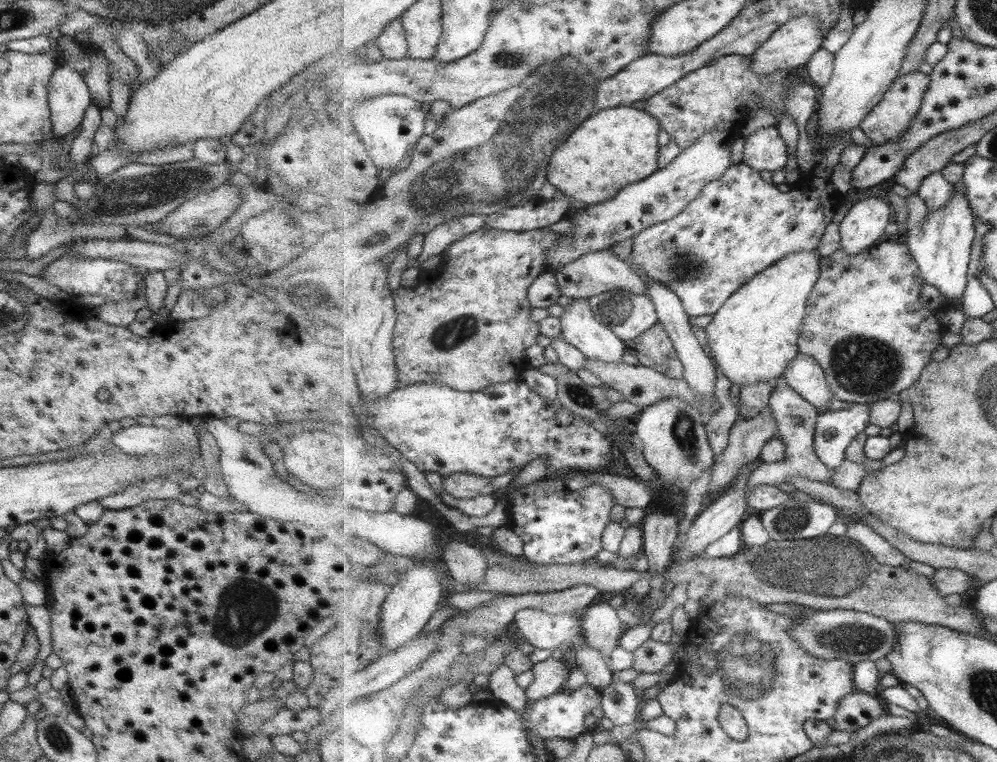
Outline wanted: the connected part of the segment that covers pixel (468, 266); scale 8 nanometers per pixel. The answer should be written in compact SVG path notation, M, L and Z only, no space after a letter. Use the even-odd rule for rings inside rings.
M500 229L479 230L466 238L455 242L450 246L444 255L444 262L436 269L422 270L419 282L406 289L400 287L395 291L395 299L399 311L399 321L396 325L394 347L396 353L396 362L398 362L399 380L403 386L420 384L424 382L443 382L448 386L455 387L456 390L468 391L470 393L480 392L490 386L502 382L517 380L522 373L528 369L525 359L526 350L535 344L538 344L538 336L542 334L540 323L532 321L532 310L535 306L529 298L529 290L535 284L536 279L547 272L547 252L563 237L563 234L548 229L538 229L528 232L516 232Z

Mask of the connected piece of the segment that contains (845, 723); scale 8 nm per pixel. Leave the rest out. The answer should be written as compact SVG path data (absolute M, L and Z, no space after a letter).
M855 690L841 702L839 714L831 722L836 730L853 733L887 713L886 701L881 696Z

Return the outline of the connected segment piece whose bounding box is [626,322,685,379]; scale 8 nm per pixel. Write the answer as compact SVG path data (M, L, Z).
M661 322L654 325L639 338L628 340L628 351L639 358L642 365L659 370L676 379L685 378L685 364L669 334Z

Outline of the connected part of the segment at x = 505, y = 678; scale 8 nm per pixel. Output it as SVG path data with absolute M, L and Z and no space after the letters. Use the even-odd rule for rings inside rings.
M505 663L491 675L489 687L495 700L505 703L513 709L524 710L531 700L527 690L518 686L517 675L517 672Z

